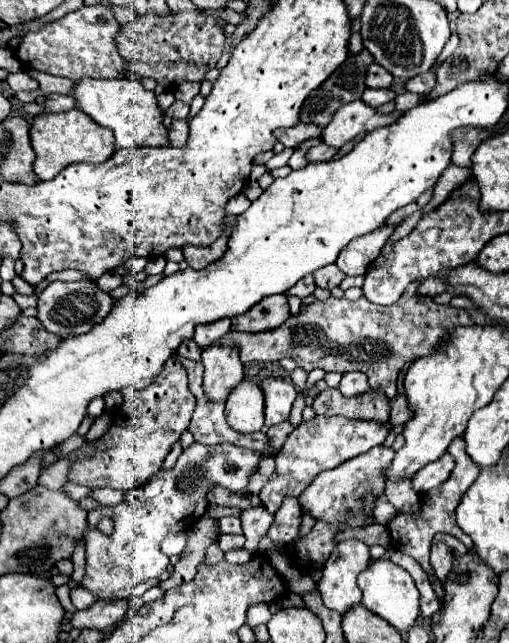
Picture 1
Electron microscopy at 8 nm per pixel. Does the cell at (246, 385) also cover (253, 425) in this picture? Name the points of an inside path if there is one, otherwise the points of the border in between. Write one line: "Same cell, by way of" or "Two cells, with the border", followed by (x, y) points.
Same cell, by way of (253, 405)

